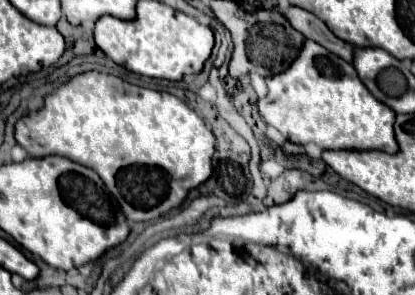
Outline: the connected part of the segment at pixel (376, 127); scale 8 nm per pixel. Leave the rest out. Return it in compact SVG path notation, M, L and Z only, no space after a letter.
M305 41L301 53L297 55L297 61L293 61L293 65L289 65L285 73L279 73L277 77L267 77L267 89L267 95L257 101L259 115L265 119L265 123L279 129L279 133L291 143L315 143L321 149L379 149L385 153L397 151L397 141L393 133L395 113L367 91L351 63L329 53L315 41Z

